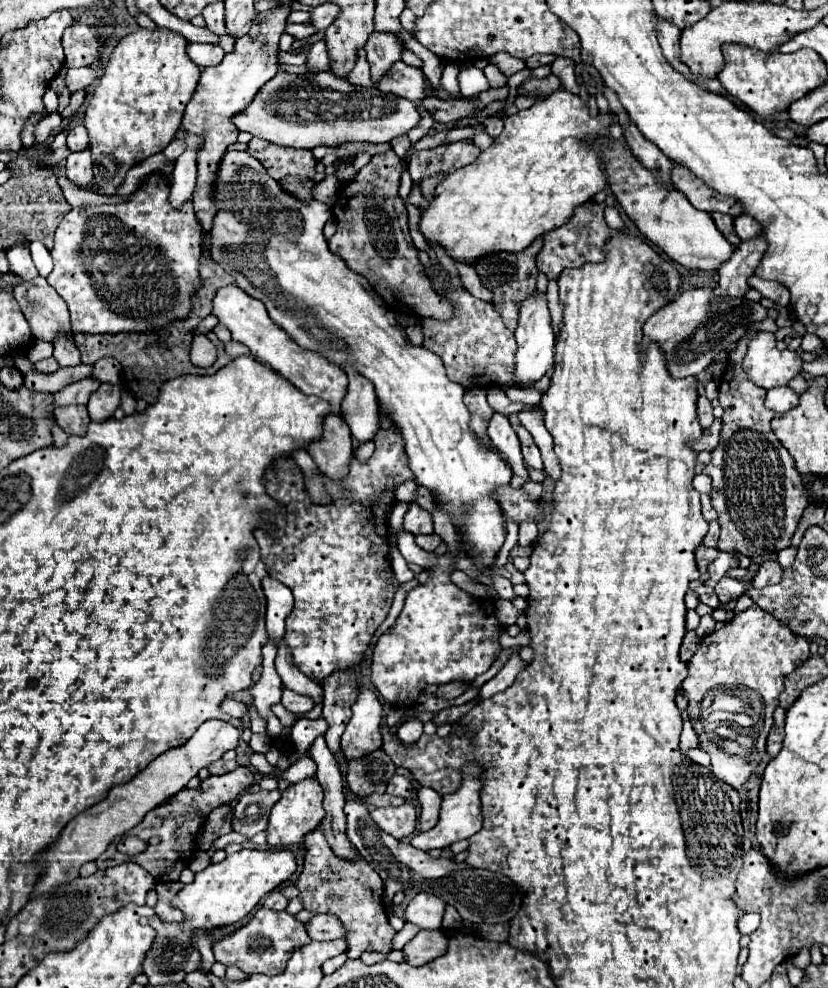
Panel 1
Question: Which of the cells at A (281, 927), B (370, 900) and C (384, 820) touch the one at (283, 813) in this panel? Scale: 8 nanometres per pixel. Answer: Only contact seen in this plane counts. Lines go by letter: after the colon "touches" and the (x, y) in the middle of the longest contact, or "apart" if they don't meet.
A: apart
B: touches (309, 831)
C: apart

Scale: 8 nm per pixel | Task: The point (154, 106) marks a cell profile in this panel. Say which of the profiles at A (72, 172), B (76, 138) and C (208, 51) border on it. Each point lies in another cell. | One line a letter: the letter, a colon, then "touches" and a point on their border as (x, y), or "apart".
A: touches (92, 163)
B: touches (87, 134)
C: touches (190, 58)

